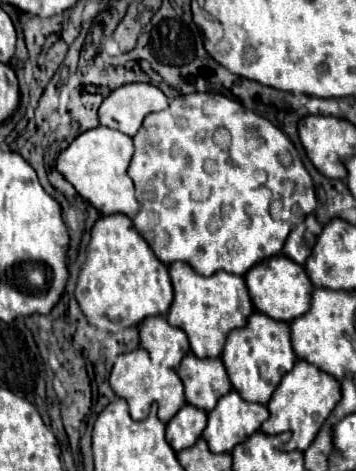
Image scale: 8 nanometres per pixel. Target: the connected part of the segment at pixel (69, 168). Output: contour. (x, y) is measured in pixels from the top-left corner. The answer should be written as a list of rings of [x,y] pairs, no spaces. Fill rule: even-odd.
[[[96,126],[80,134],[66,150],[60,152],[56,170],[102,216],[124,214],[128,218],[134,218],[136,212],[140,210],[140,204],[134,194],[134,184],[128,176],[128,164],[132,160],[132,154],[134,154],[134,144],[130,136],[106,126]]]

